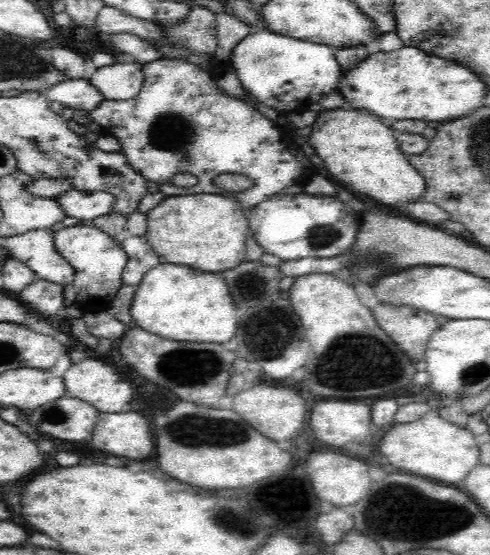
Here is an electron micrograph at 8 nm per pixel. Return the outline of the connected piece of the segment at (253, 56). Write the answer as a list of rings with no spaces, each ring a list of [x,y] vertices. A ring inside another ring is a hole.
[[[255,28],[242,42],[238,42],[228,65],[235,68],[242,88],[285,115],[307,110],[310,104],[319,103],[323,96],[334,91],[341,69],[328,43],[292,38],[263,28]]]

